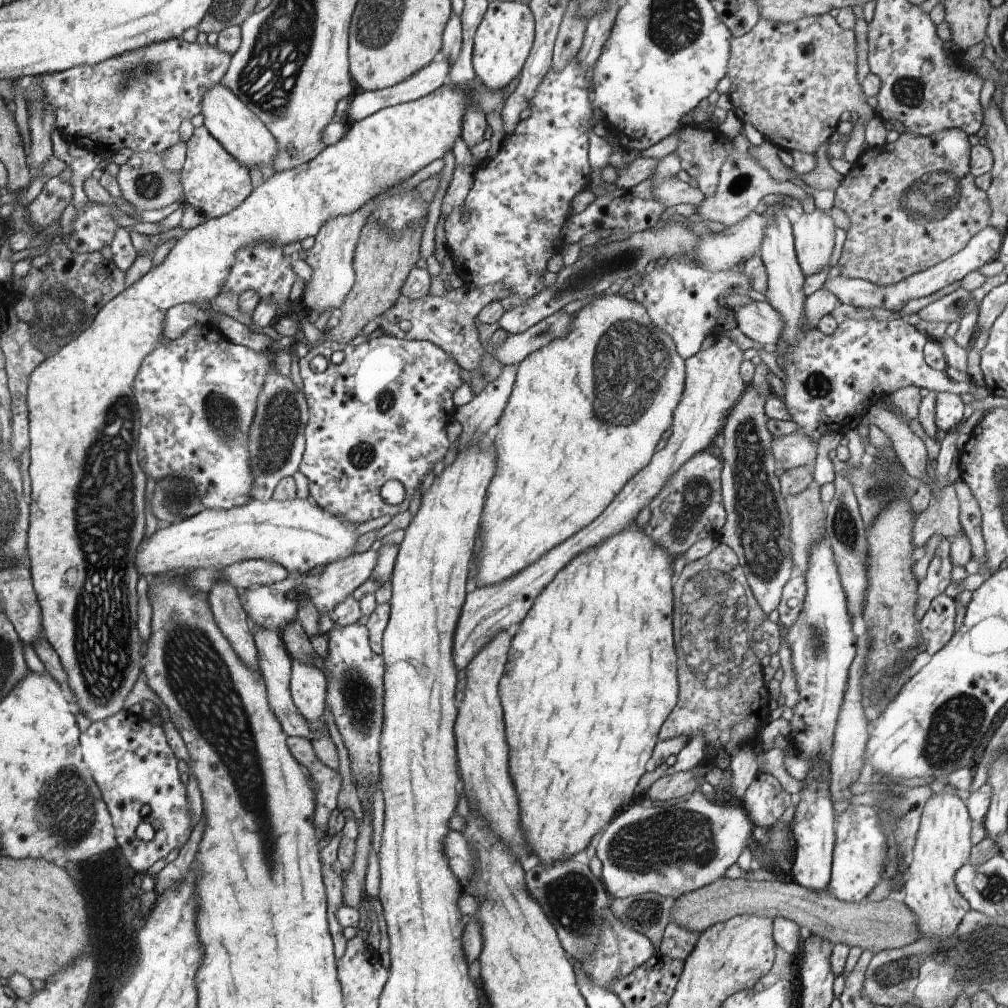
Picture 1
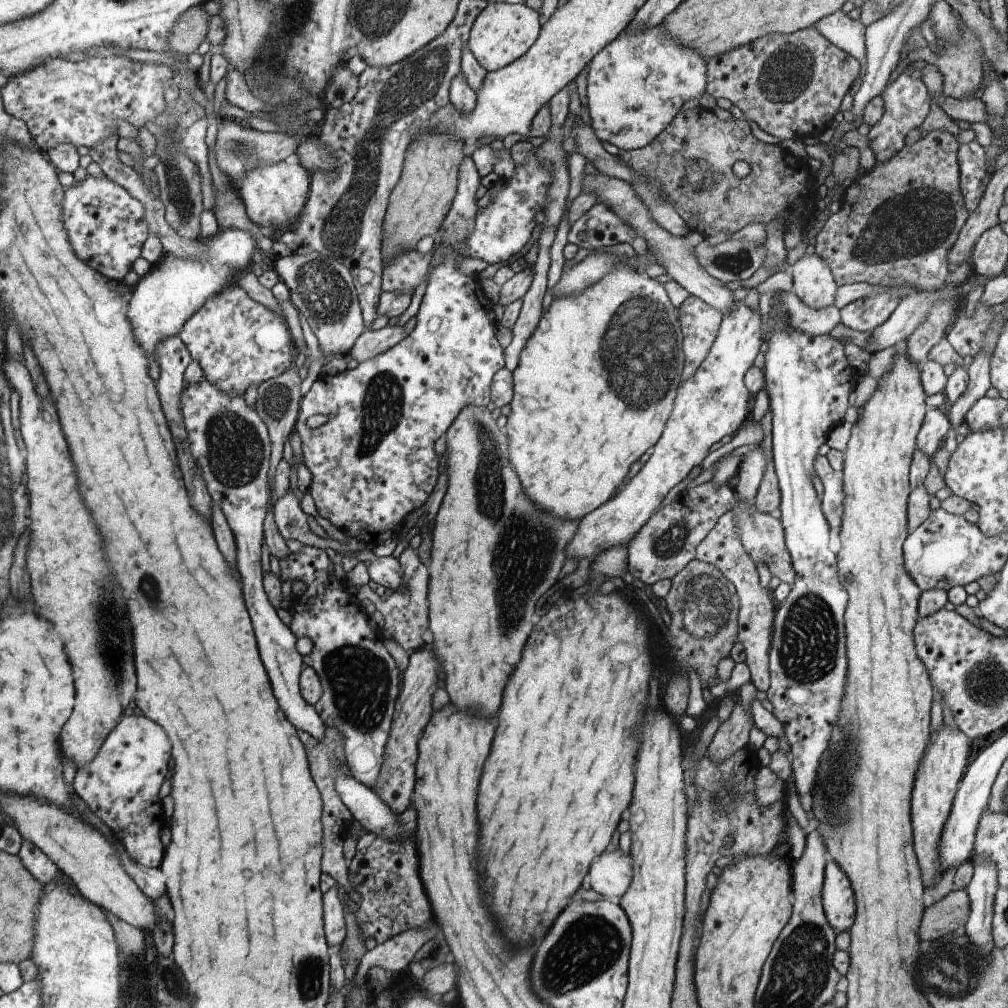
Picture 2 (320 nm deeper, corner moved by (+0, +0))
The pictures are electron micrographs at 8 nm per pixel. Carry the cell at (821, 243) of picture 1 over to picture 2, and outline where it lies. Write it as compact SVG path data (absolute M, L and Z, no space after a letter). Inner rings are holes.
M818 251L813 256L805 254L790 271L794 281L791 292L805 306L817 311L834 306L839 286L829 265L819 256Z

